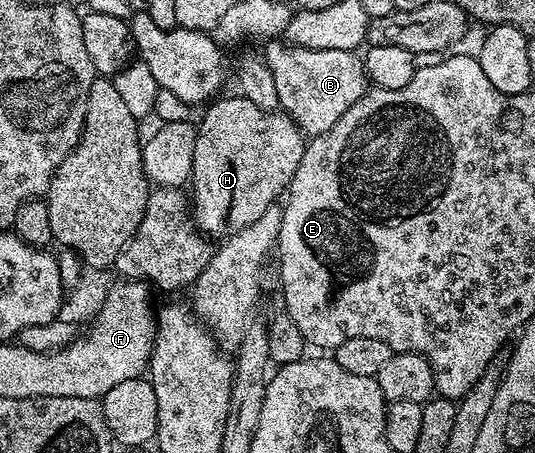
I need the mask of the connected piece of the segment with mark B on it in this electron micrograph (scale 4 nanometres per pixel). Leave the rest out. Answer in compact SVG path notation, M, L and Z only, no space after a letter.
M279 39L268 40L266 45L265 62L276 83L279 109L290 116L295 127L308 138L329 131L329 127L333 127L333 123L337 123L369 88L367 68L358 52L303 49Z

